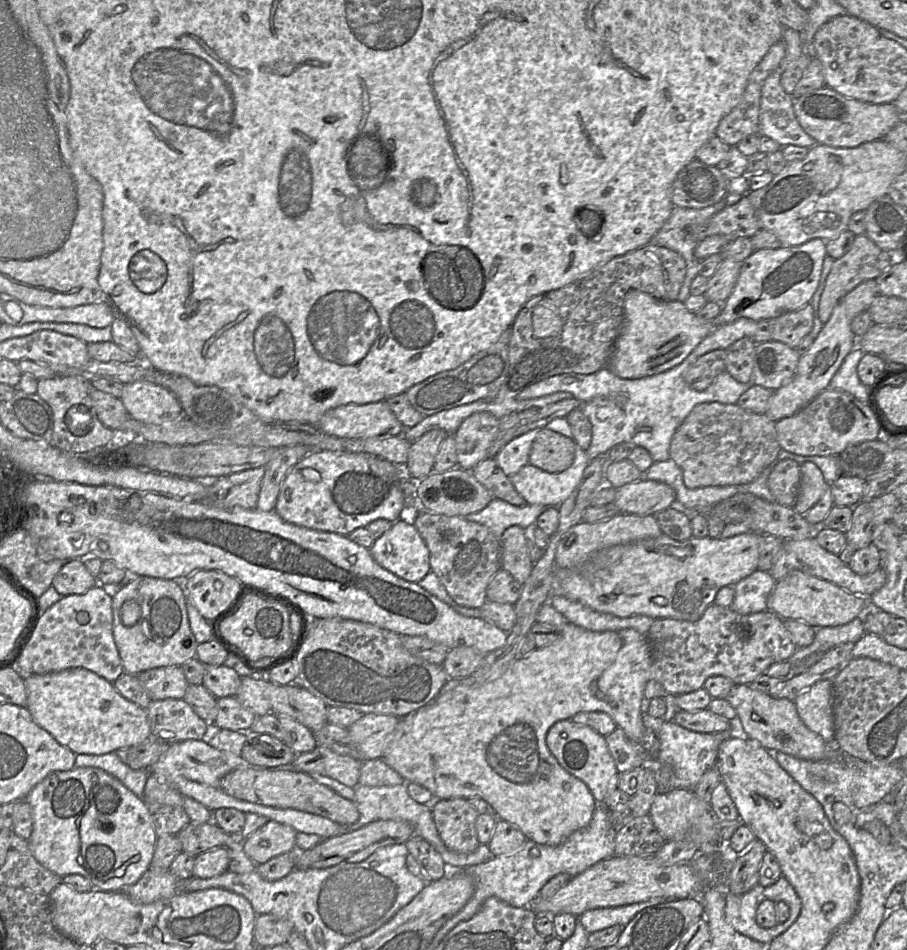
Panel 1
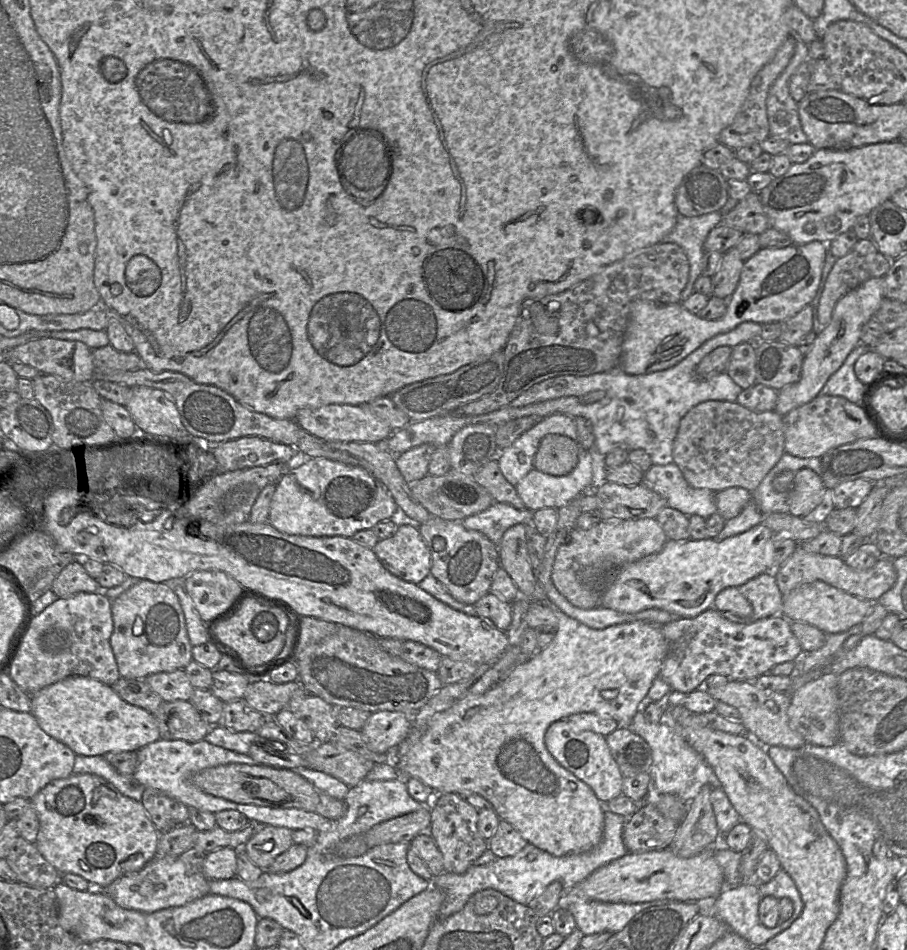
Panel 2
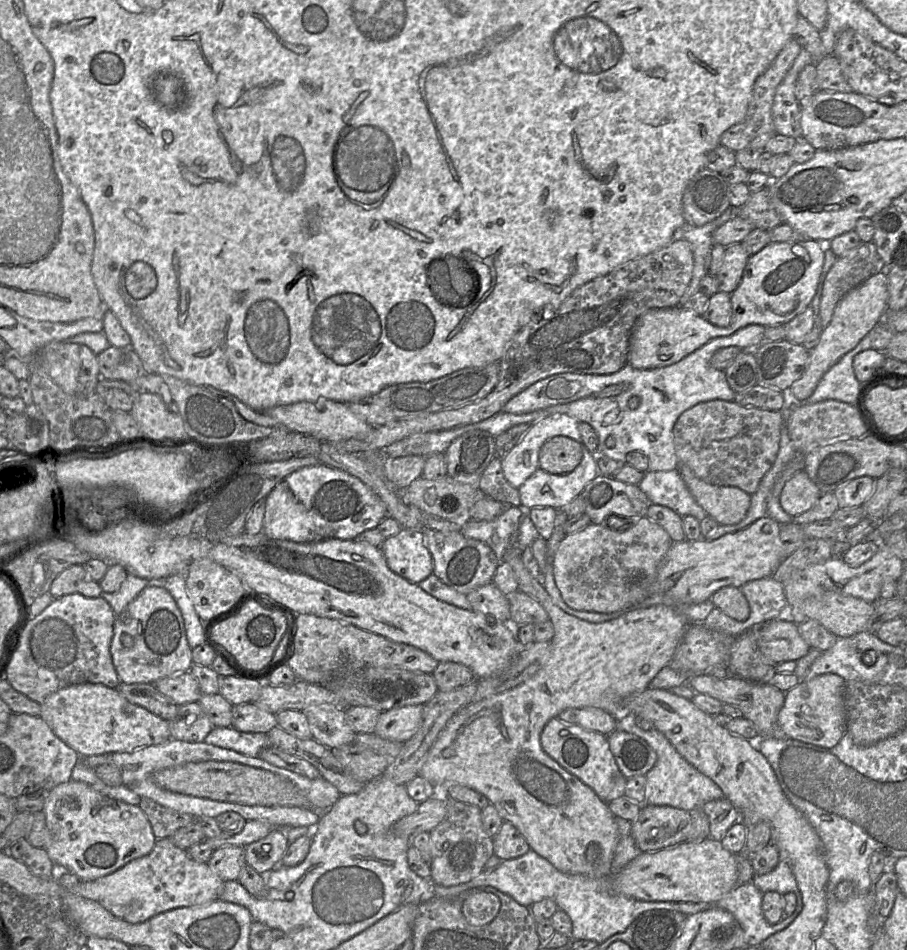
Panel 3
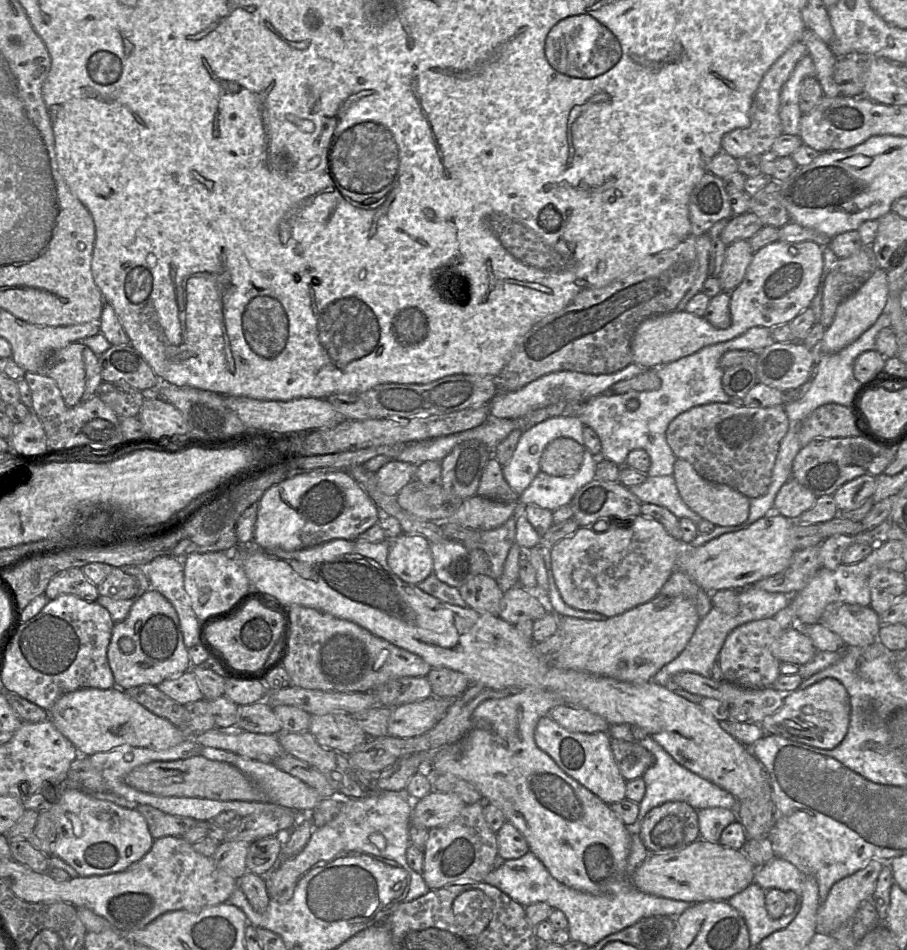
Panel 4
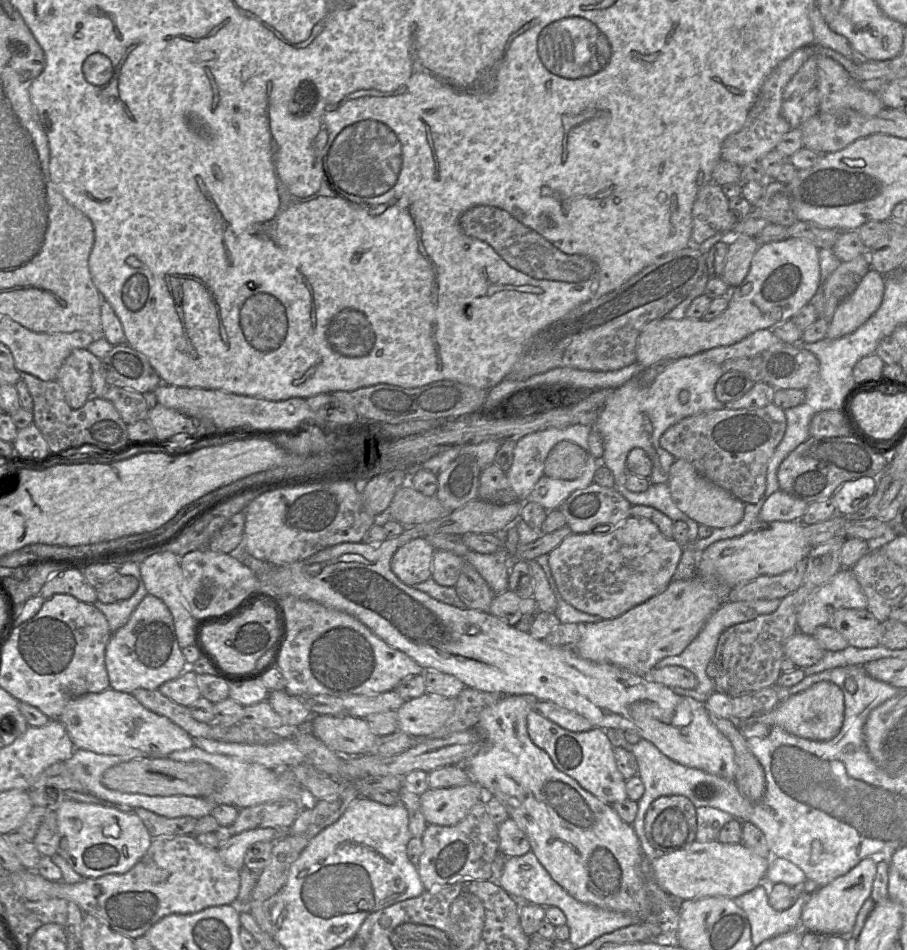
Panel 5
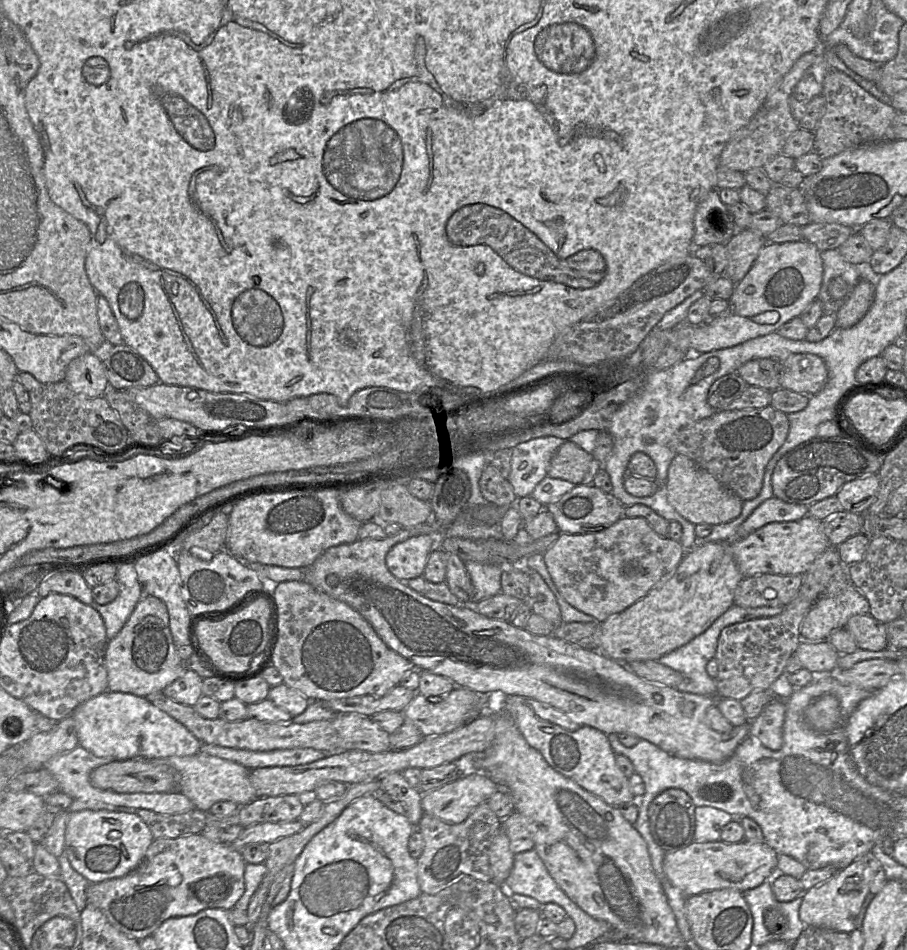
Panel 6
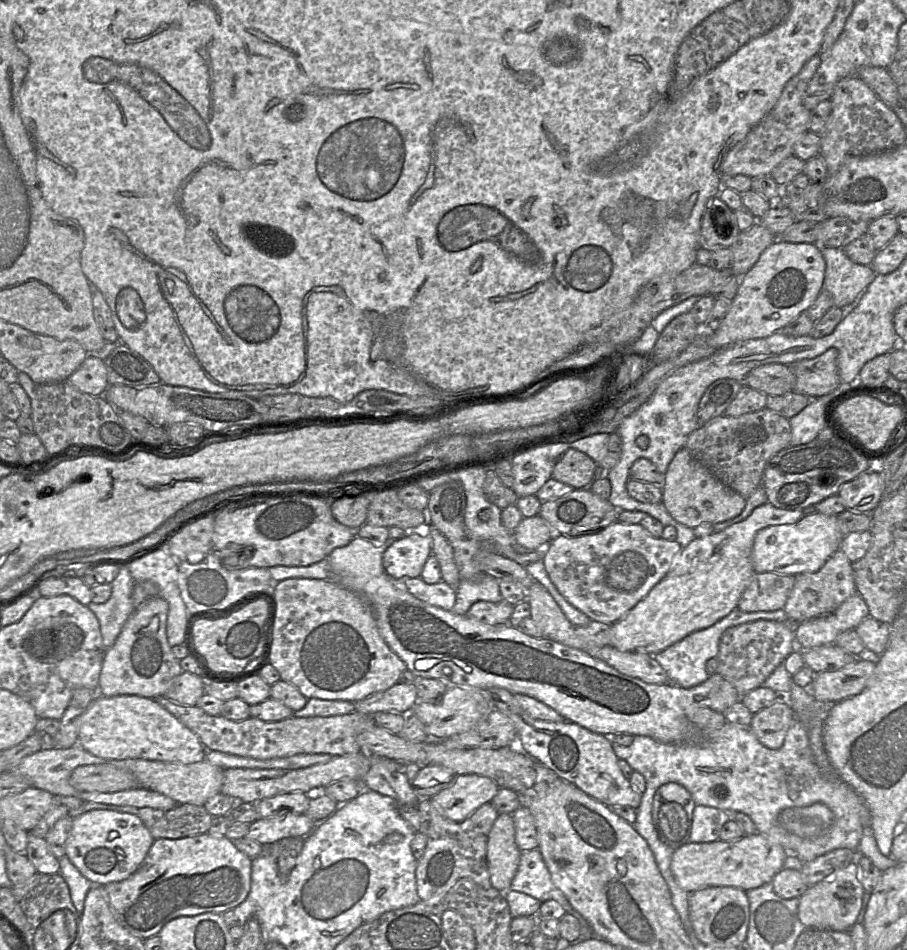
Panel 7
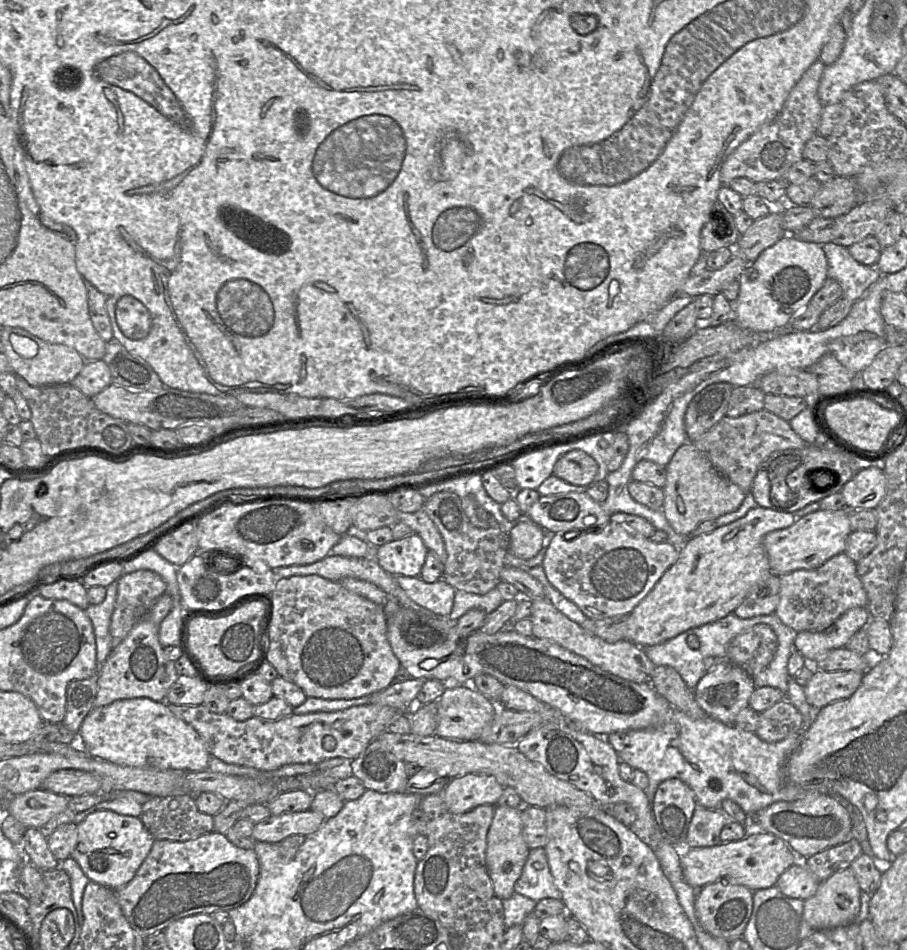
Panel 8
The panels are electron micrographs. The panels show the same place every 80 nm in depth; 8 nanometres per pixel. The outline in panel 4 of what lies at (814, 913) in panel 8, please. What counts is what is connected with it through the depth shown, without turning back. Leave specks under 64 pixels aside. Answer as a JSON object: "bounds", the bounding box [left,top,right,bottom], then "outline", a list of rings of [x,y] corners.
{"bounds":[816,859,891,934],"outline":[[[871,859],[862,869],[858,870],[857,872],[842,878],[841,880],[837,881],[830,889],[827,898],[820,903],[819,908],[817,910],[817,919],[816,919],[816,931],[817,933],[823,934],[830,934],[833,933],[836,929],[838,929],[841,925],[846,923],[848,920],[853,919],[856,911],[861,906],[863,902],[866,900],[871,900],[871,896],[875,889],[876,881],[881,872],[884,861],[891,861],[891,860],[879,860],[879,859]]]}

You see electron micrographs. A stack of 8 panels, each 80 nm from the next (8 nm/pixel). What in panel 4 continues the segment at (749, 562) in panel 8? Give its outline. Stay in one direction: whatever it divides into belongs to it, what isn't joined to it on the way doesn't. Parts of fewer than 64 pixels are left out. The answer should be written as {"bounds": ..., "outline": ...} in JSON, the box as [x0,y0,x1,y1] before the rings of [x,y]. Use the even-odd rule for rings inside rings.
{"bounds":[554,478,817,683],"outline":[[[790,478],[777,492],[773,511],[789,520],[795,520],[811,509],[816,499],[817,497],[809,489]],[[661,594],[623,614],[602,621],[558,616],[563,646],[554,664],[562,669],[588,672],[624,682],[644,683],[651,681],[664,665],[674,660],[685,649],[700,620],[696,606],[690,599]]]}

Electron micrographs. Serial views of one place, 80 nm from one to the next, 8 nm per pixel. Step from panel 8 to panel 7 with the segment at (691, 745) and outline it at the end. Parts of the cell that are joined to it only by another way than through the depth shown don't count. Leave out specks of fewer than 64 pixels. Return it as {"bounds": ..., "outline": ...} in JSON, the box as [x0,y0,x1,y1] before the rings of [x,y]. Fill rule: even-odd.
{"bounds":[612,719,871,870],"outline":[[[796,719],[793,725],[789,728],[786,734],[784,743],[782,747],[779,749],[770,749],[770,748],[765,747],[759,742],[757,737],[750,731],[749,728],[745,726],[733,724],[733,723],[728,723],[728,722],[726,722],[723,727],[716,729],[716,730],[701,731],[701,734],[704,736],[704,738],[701,739],[701,742],[697,742],[697,743],[662,743],[651,737],[641,736],[641,735],[634,736],[632,744],[628,747],[623,747],[618,744],[612,743],[612,747],[613,747],[613,750],[616,756],[619,759],[625,760],[631,766],[633,771],[637,771],[641,773],[646,780],[646,789],[644,793],[642,794],[641,803],[639,807],[637,808],[637,816],[638,816],[638,811],[642,811],[642,812],[645,812],[645,819],[652,818],[652,804],[653,804],[654,795],[657,789],[664,784],[674,782],[674,783],[678,783],[684,786],[691,793],[692,798],[696,805],[714,807],[720,810],[724,810],[726,812],[737,811],[737,812],[743,812],[744,814],[747,814],[751,818],[751,820],[754,822],[758,833],[765,836],[771,842],[779,844],[788,852],[788,855],[786,856],[784,864],[783,864],[783,868],[785,869],[801,870],[804,862],[812,861],[818,856],[824,855],[835,849],[848,848],[848,849],[858,850],[861,837],[865,829],[869,828],[871,824],[870,811],[867,805],[865,804],[865,802],[863,801],[863,799],[861,798],[861,796],[853,788],[851,788],[847,783],[845,783],[837,775],[837,773],[832,769],[832,767],[831,769],[826,769],[826,768],[821,768],[817,765],[814,754],[810,747],[807,731],[804,725],[798,719]],[[814,803],[825,804],[827,807],[829,807],[829,809],[834,814],[834,818],[835,818],[834,823],[831,829],[825,835],[819,838],[816,838],[814,840],[805,839],[805,838],[801,838],[795,834],[792,834],[786,831],[779,824],[778,816],[780,812],[783,811],[784,809],[791,808],[791,807],[805,807],[805,806],[812,805]]]}

